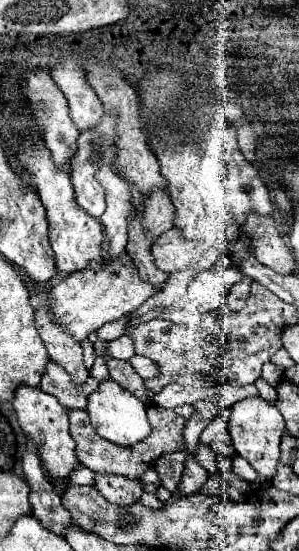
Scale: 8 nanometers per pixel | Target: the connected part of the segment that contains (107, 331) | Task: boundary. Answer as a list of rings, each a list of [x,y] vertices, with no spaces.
[[[123,316],[123,318],[119,318],[117,322],[105,324],[103,328],[99,328],[99,330],[97,330],[97,334],[99,334],[99,340],[107,340],[107,342],[111,342],[111,340],[119,338],[125,326],[127,326],[127,318],[125,318],[125,316]]]

